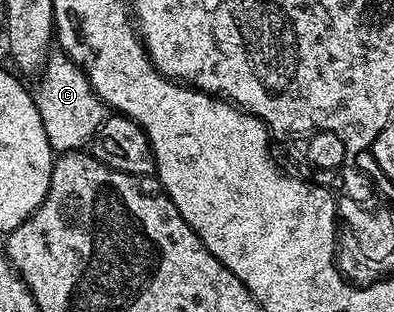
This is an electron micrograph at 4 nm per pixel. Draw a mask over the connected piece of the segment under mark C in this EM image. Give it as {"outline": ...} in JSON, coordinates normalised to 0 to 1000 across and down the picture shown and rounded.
{"outline":[[[142,167],[109,212],[96,260],[102,266],[86,276],[91,343],[107,372],[107,410],[117,410],[117,436],[135,484],[170,487],[221,471],[244,433],[244,417],[264,394],[269,343],[211,224],[160,167]]]}

